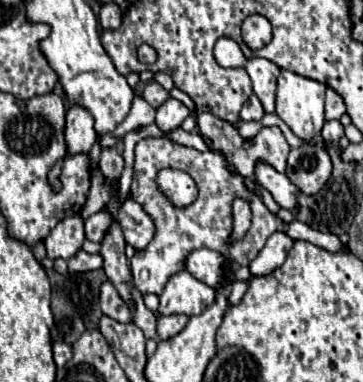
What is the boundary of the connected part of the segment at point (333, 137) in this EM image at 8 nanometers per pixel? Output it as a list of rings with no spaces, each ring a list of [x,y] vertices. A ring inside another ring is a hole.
[[[329,120],[329,122],[325,122],[325,126],[321,130],[321,136],[323,136],[325,142],[337,144],[345,136],[345,130],[343,130],[343,126],[341,126],[339,120]]]

